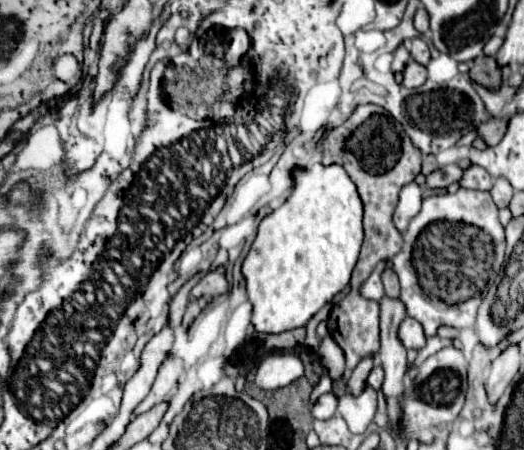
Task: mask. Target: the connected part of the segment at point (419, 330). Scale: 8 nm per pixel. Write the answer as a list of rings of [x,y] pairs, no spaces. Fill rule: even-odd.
[[[407,317],[401,327],[399,327],[399,339],[403,341],[403,345],[407,349],[421,349],[425,347],[425,333],[419,321],[415,321],[413,317]]]

